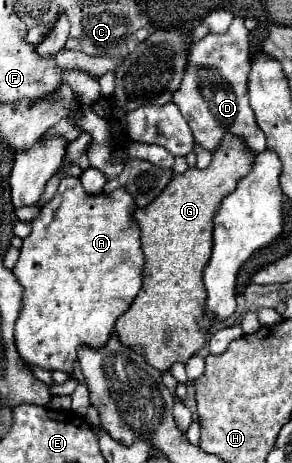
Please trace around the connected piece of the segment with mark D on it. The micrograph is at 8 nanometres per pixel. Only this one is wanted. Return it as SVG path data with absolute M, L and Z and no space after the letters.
M236 17L230 29L222 35L208 33L206 37L192 41L188 45L188 69L180 89L172 93L172 101L178 105L180 113L188 121L194 139L208 151L218 147L222 135L234 133L246 139L246 145L262 153L266 149L266 139L256 125L254 111L248 103L248 71L250 71L250 49L248 49L248 29L244 21Z

